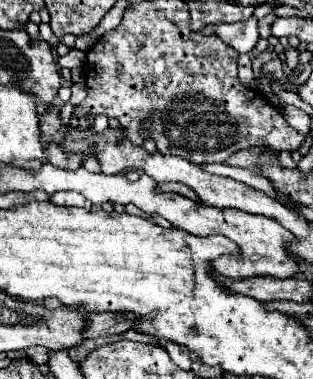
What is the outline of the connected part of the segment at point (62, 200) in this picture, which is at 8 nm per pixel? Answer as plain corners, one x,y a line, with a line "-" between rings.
61,191
61,193
51,197
51,203
59,205
59,207
83,207
83,209
87,209
87,199
75,191

